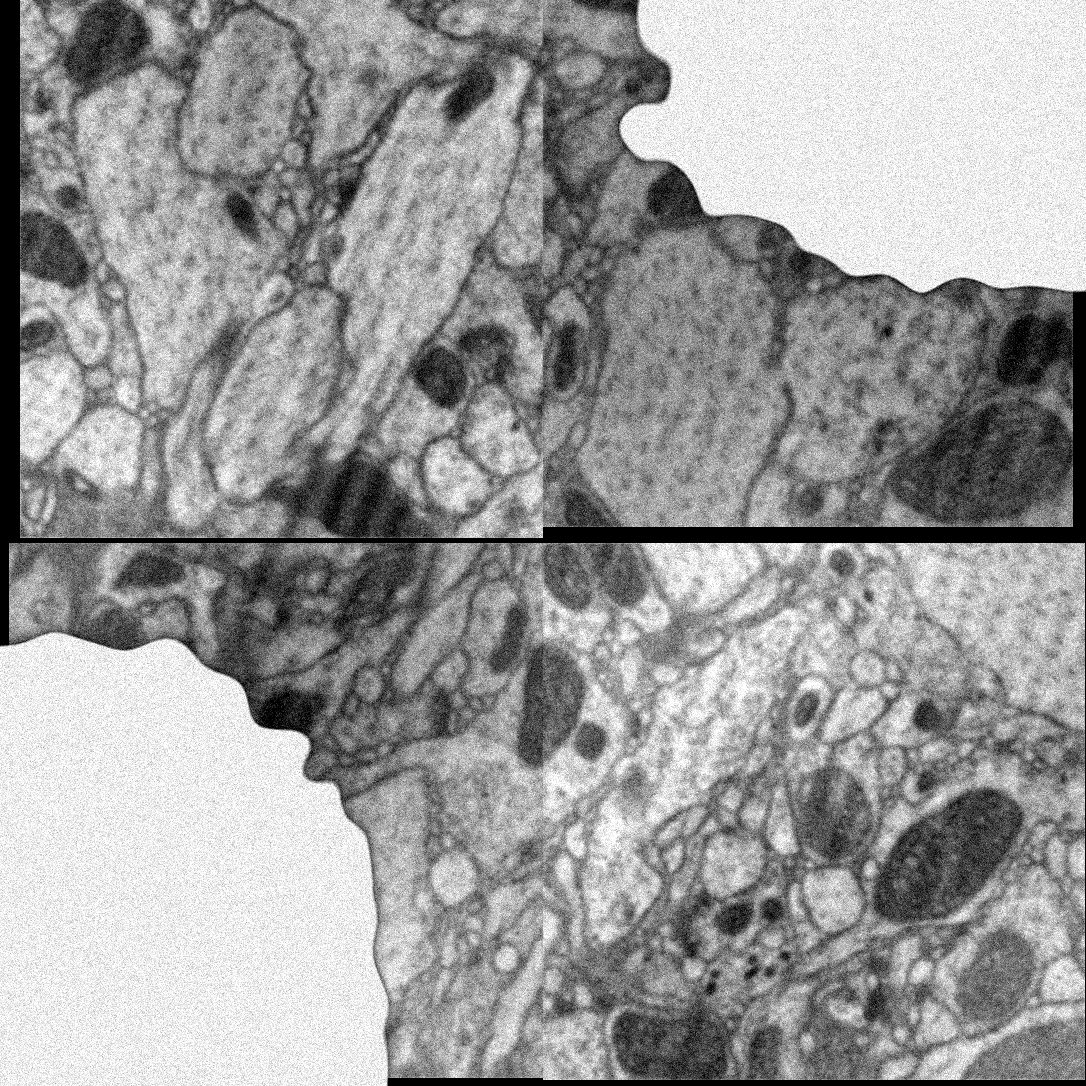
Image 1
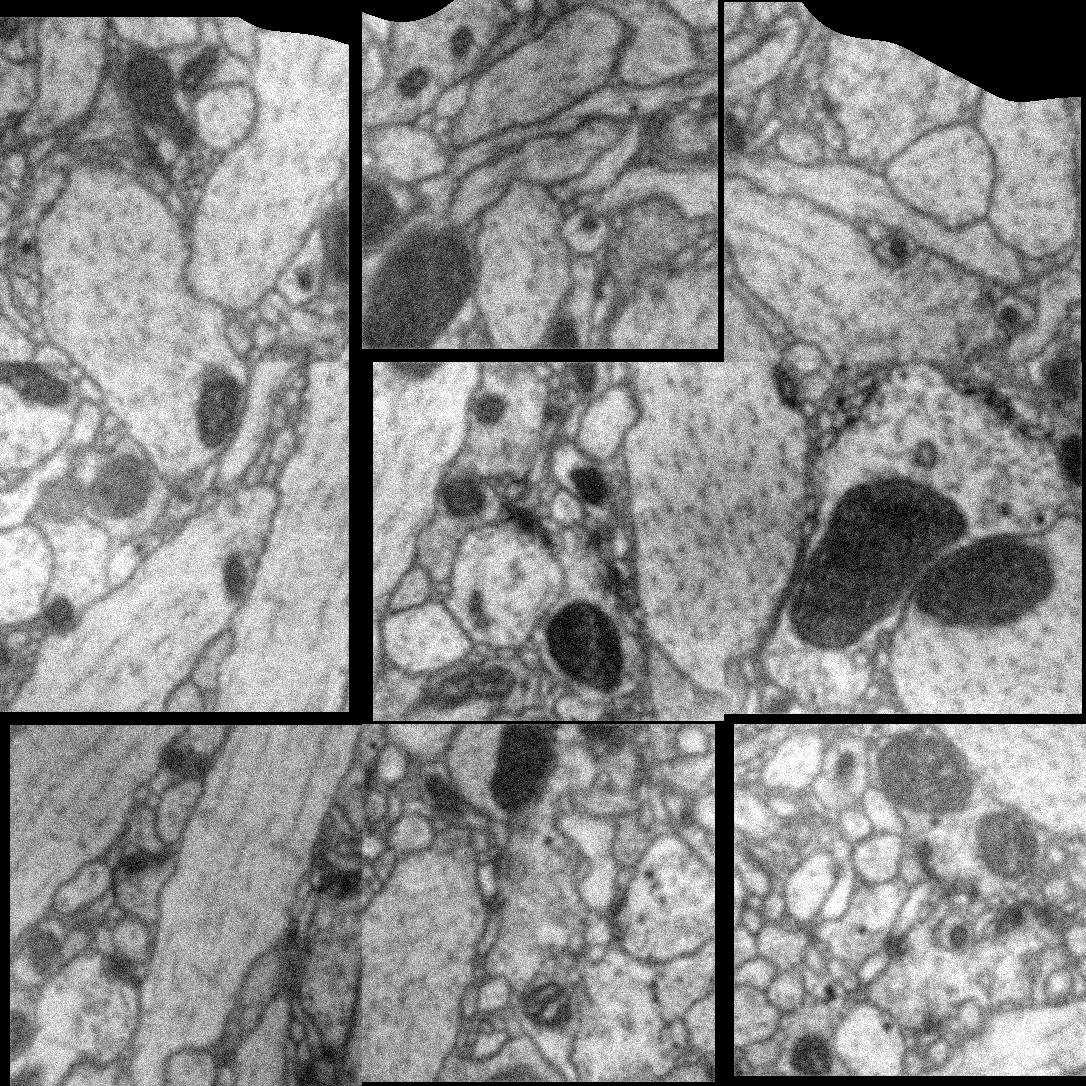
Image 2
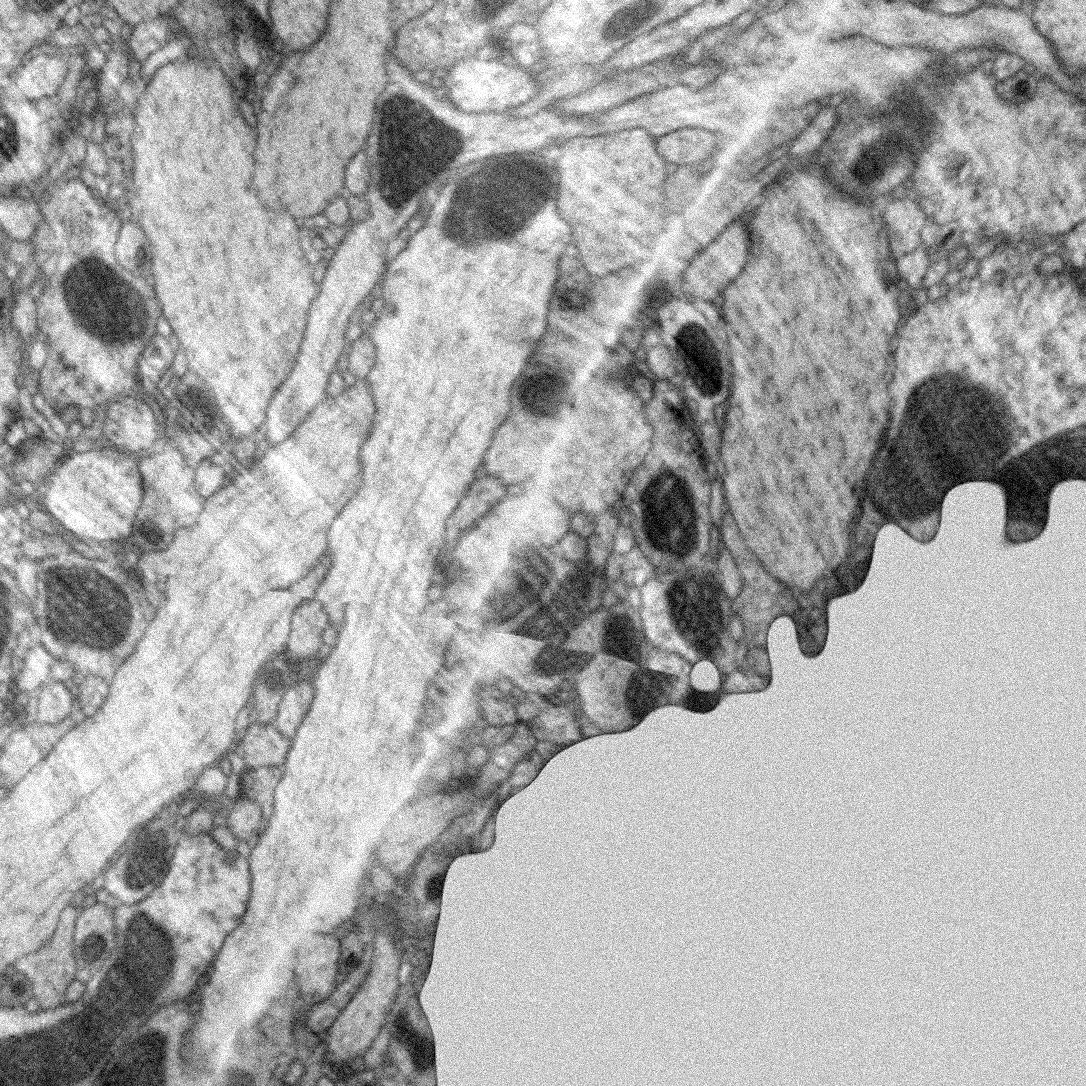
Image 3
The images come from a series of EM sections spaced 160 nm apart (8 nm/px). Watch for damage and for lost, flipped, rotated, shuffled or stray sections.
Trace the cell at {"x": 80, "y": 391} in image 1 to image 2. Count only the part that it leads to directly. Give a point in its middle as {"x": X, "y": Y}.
{"x": 6, "y": 582}

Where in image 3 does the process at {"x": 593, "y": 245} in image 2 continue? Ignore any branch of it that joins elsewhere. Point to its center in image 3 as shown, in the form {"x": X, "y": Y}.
{"x": 686, "y": 147}

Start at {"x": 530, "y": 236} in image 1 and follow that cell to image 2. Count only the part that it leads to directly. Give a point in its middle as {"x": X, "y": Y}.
{"x": 524, "y": 264}

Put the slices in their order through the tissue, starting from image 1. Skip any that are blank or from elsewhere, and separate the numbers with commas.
1, 3, 2

